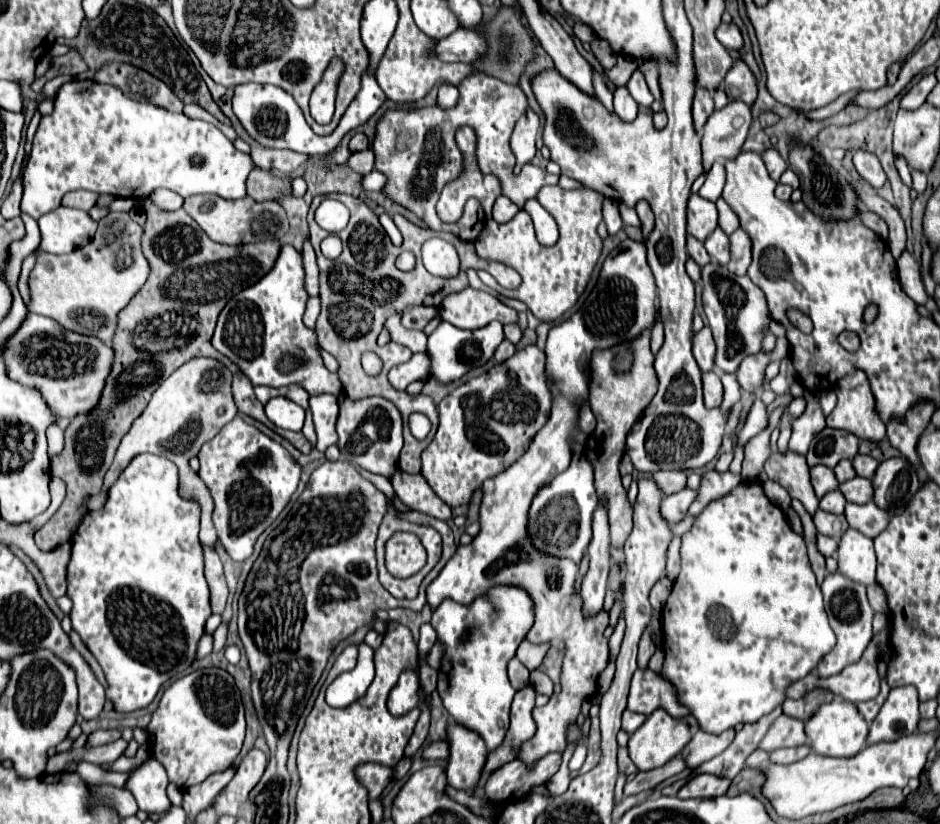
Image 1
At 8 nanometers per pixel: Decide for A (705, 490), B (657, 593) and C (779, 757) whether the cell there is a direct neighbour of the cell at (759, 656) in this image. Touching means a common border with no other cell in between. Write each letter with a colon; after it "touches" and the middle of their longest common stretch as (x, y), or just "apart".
A: touches (717, 499)
B: touches (669, 595)
C: apart

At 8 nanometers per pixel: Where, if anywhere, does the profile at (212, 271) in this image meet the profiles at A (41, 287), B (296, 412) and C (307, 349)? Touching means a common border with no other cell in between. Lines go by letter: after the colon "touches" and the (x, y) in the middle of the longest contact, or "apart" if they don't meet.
A: touches (140, 287)
B: touches (289, 429)
C: touches (223, 308)

